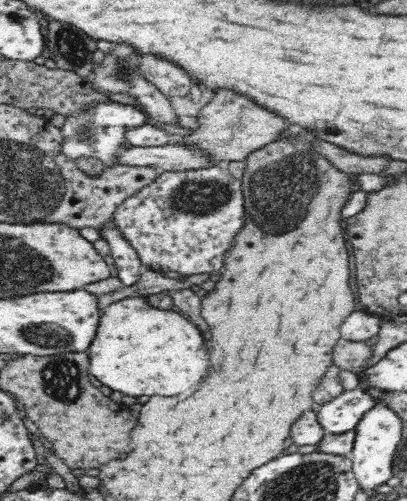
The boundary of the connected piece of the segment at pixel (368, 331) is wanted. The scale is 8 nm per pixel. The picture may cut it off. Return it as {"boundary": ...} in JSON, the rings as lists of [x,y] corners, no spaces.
{"boundary":[[[363,310],[353,311],[340,324],[342,339],[369,343],[379,328],[380,317]]]}

